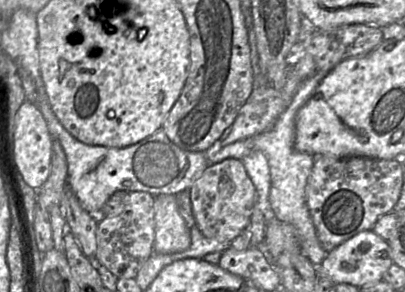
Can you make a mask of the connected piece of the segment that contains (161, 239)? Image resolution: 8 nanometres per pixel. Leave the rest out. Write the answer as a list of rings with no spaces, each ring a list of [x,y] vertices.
[[[176,195],[155,197],[155,237],[153,251],[161,254],[186,250],[191,243],[190,230],[182,218]]]

